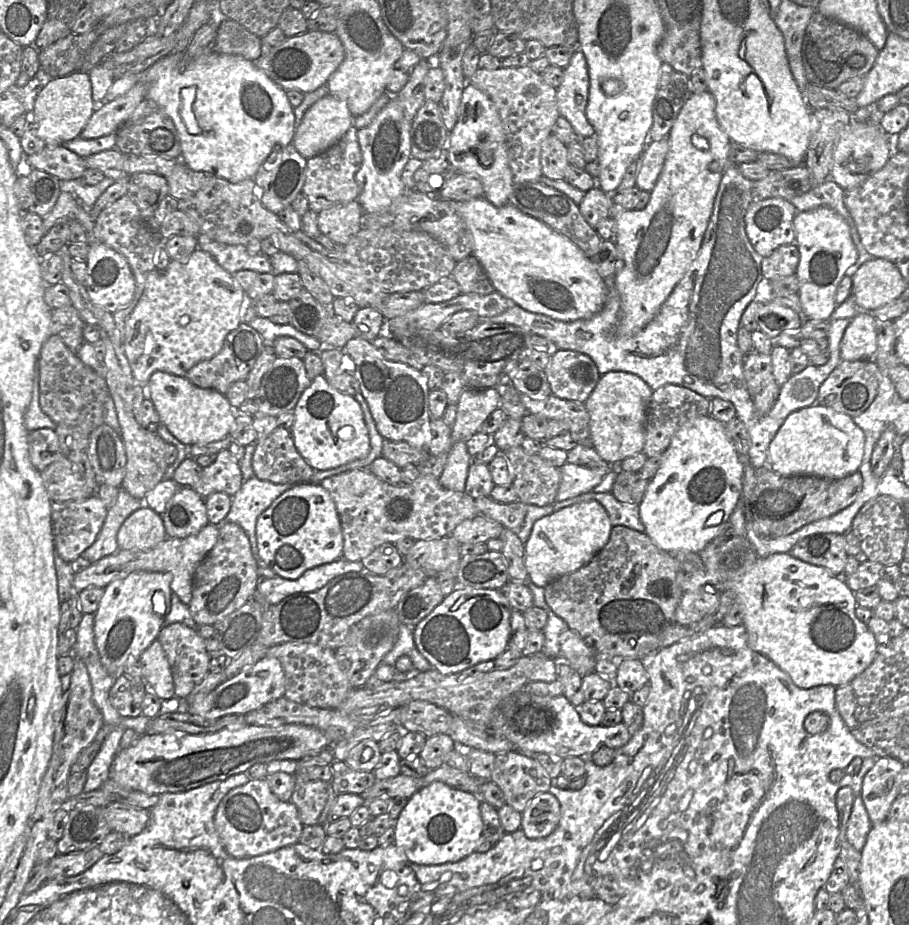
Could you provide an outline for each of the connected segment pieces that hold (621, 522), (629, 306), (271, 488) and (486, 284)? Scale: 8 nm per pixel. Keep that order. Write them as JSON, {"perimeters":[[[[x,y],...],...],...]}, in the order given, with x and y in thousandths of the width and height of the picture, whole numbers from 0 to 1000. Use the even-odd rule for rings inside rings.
{"perimeters":[[[[672,532],[641,533],[624,541],[609,543],[608,549],[611,552],[613,552],[634,544],[649,541],[659,543],[666,549],[674,569],[688,569],[705,576],[710,575],[710,569],[706,565],[703,557],[703,546],[684,544],[680,542]]],[[[780,97],[762,101],[751,114],[734,147],[736,163],[708,226],[688,227],[675,219],[672,223],[671,234],[679,245],[680,281],[675,299],[683,331],[680,363],[696,363],[719,345],[769,272],[795,187],[803,176],[804,150],[788,129],[787,114]]],[[[278,515],[270,519],[263,531],[254,537],[254,549],[246,563],[256,564],[265,569],[274,582],[277,598],[284,610],[284,619],[286,627],[292,626],[286,623],[286,614],[292,614],[293,611],[284,600],[282,585],[282,564],[288,554],[290,554],[309,534],[321,528],[319,523],[301,523],[296,520],[286,519]]],[[[520,276],[502,283],[496,299],[503,305],[508,317],[536,319],[546,315]]]]}

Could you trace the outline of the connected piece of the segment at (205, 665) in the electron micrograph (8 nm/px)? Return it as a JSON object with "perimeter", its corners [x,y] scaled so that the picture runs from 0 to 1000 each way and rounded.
{"perimeter":[[[200,674],[180,676],[174,692],[188,722],[193,752],[206,756],[230,728],[233,711],[226,701],[226,692],[216,680]]]}

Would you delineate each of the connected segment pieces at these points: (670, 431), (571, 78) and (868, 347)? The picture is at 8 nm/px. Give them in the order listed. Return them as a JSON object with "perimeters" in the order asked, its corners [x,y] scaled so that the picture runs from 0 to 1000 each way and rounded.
{"perimeters":[[[[735,415],[719,422],[711,441],[710,478],[706,490],[713,495],[726,493],[751,459],[768,451],[781,450],[781,439],[782,431],[751,417]]],[[[639,54],[631,56],[625,71],[619,75],[619,85],[612,97],[615,123],[626,131],[638,149],[653,147],[653,137],[645,126],[648,80]]],[[[946,337],[930,356],[924,371],[924,386],[928,390],[960,389],[965,381],[965,360],[961,343]]]]}

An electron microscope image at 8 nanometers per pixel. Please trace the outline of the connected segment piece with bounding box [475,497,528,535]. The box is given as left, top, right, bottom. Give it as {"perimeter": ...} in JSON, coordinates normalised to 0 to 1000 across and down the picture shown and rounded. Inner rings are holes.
{"perimeter":[[[538,537],[524,538],[523,546],[527,557],[551,565],[557,572],[561,572],[568,578],[576,566],[581,547],[571,542],[553,545],[545,543]]]}

